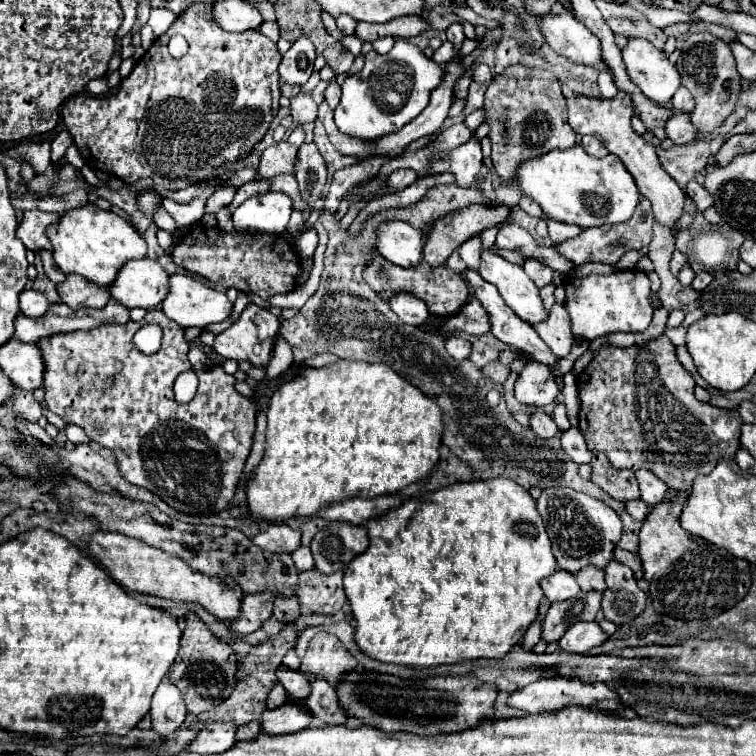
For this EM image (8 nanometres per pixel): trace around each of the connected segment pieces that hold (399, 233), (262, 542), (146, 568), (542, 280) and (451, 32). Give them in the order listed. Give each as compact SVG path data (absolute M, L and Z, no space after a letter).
M383 221L377 229L377 249L379 253L401 267L411 267L421 263L423 233L413 229L405 221Z
M267 525L253 537L253 543L273 553L293 553L301 545L301 531L289 525Z
M95 531L93 537L89 539L89 553L127 591L151 593L151 595L169 597L175 601L195 601L195 603L203 605L209 613L213 613L221 621L239 617L243 593L233 583L225 589L219 579L207 577L199 571L193 571L185 561L181 561L177 557L169 557L165 551L151 547L143 541L131 539L131 537L121 535L121 533Z
M533 257L525 261L525 273L535 281L537 287L549 285L551 283L551 277L553 277L553 269L547 267L543 261L533 259Z
M451 23L451 25L447 27L445 35L447 35L447 41L451 41L455 47L461 47L461 43L463 43L463 39L465 39L461 23Z

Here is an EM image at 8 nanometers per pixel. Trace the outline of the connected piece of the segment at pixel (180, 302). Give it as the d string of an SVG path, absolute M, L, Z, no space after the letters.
M173 273L173 275L169 275L169 293L161 303L161 309L165 311L165 315L171 321L179 323L181 327L193 327L193 325L195 327L207 327L211 323L219 323L219 321L227 319L233 307L231 307L225 293L219 293L219 291L207 287L205 283L199 283L191 275Z

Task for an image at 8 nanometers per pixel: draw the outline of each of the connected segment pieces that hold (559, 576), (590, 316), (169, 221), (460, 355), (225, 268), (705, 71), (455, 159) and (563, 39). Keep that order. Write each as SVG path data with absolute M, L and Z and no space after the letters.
M557 569L553 573L553 577L545 577L541 581L541 589L545 593L545 597L553 603L553 601L565 601L565 599L571 599L575 597L581 589L575 581L575 575L563 571L563 569Z
M627 269L609 275L587 275L583 279L571 277L565 283L565 311L571 317L571 329L577 339L593 341L615 331L643 333L651 325L653 307L649 303L649 279L643 271Z
M159 207L157 213L155 213L153 222L157 227L161 227L171 233L176 233L178 231L177 224L174 219L167 213L164 207Z
M461 337L447 339L445 349L455 361L463 361L463 359L467 359L471 355L471 343L467 339L461 339Z
M195 225L185 231L185 235L175 245L171 255L179 267L203 275L213 285L221 285L225 289L235 287L237 291L255 293L261 299L269 299L277 293L291 291L295 277L299 273L299 259L291 243L279 235L253 235L253 233L229 235L221 229Z
M709 31L691 33L689 39L683 43L681 55L677 59L677 71L681 75L681 85L691 91L697 103L691 113L691 123L697 131L695 141L705 141L733 113L739 95L743 93L743 79L735 69L735 59L731 57L729 43L711 35Z
M469 139L465 145L455 149L445 161L435 161L431 173L453 173L455 183L459 187L475 187L477 175L483 167L481 143L477 139Z
M547 13L541 21L541 31L551 49L559 55L581 65L595 67L597 71L609 73L607 63L601 57L599 39L591 31L587 31L571 13Z

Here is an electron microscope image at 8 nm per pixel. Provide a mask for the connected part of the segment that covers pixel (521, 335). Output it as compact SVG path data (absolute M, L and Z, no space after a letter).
M465 271L463 279L473 287L475 297L487 309L491 317L491 333L499 341L513 345L523 353L531 353L539 363L553 365L557 361L557 357L549 351L533 327L527 325L527 321L519 321L519 317L515 317L515 313L505 305L495 285L487 283L477 271Z

